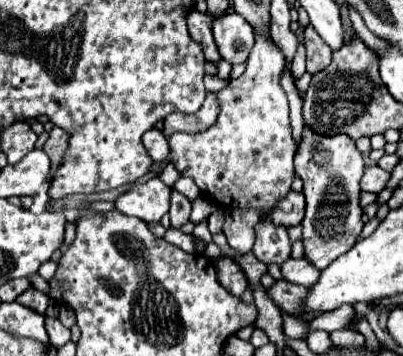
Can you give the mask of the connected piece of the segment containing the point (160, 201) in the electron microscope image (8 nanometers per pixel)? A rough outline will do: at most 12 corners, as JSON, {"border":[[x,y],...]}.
{"border":[[158,177],[116,201],[124,215],[156,223],[170,209],[172,189]]}

